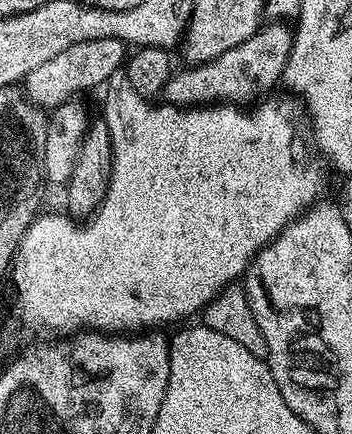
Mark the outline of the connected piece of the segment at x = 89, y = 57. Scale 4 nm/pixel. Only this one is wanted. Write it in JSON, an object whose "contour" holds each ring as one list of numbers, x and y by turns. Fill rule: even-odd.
{"contour":[[97,39,89,43,73,43,73,47,65,47,59,55,45,59,45,63,33,67,25,78,27,100,50,111,56,105,64,105,72,100,81,89,91,89,94,85,102,86,125,65,124,42,117,39]]}

